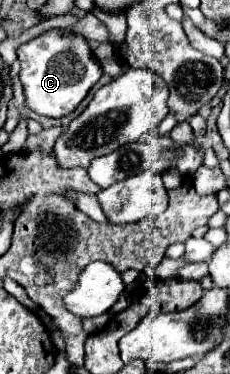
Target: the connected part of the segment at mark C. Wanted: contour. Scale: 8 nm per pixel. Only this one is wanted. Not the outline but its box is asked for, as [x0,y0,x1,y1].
[17,28,103,118]

